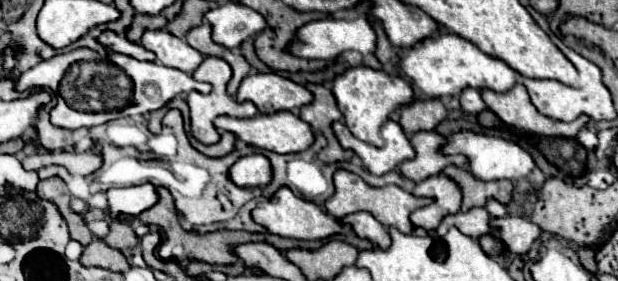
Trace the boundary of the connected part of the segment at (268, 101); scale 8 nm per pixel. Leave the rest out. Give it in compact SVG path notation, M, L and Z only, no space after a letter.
M251 74L239 86L237 102L253 102L261 114L275 114L279 110L293 110L309 104L313 94L287 78L277 74Z

